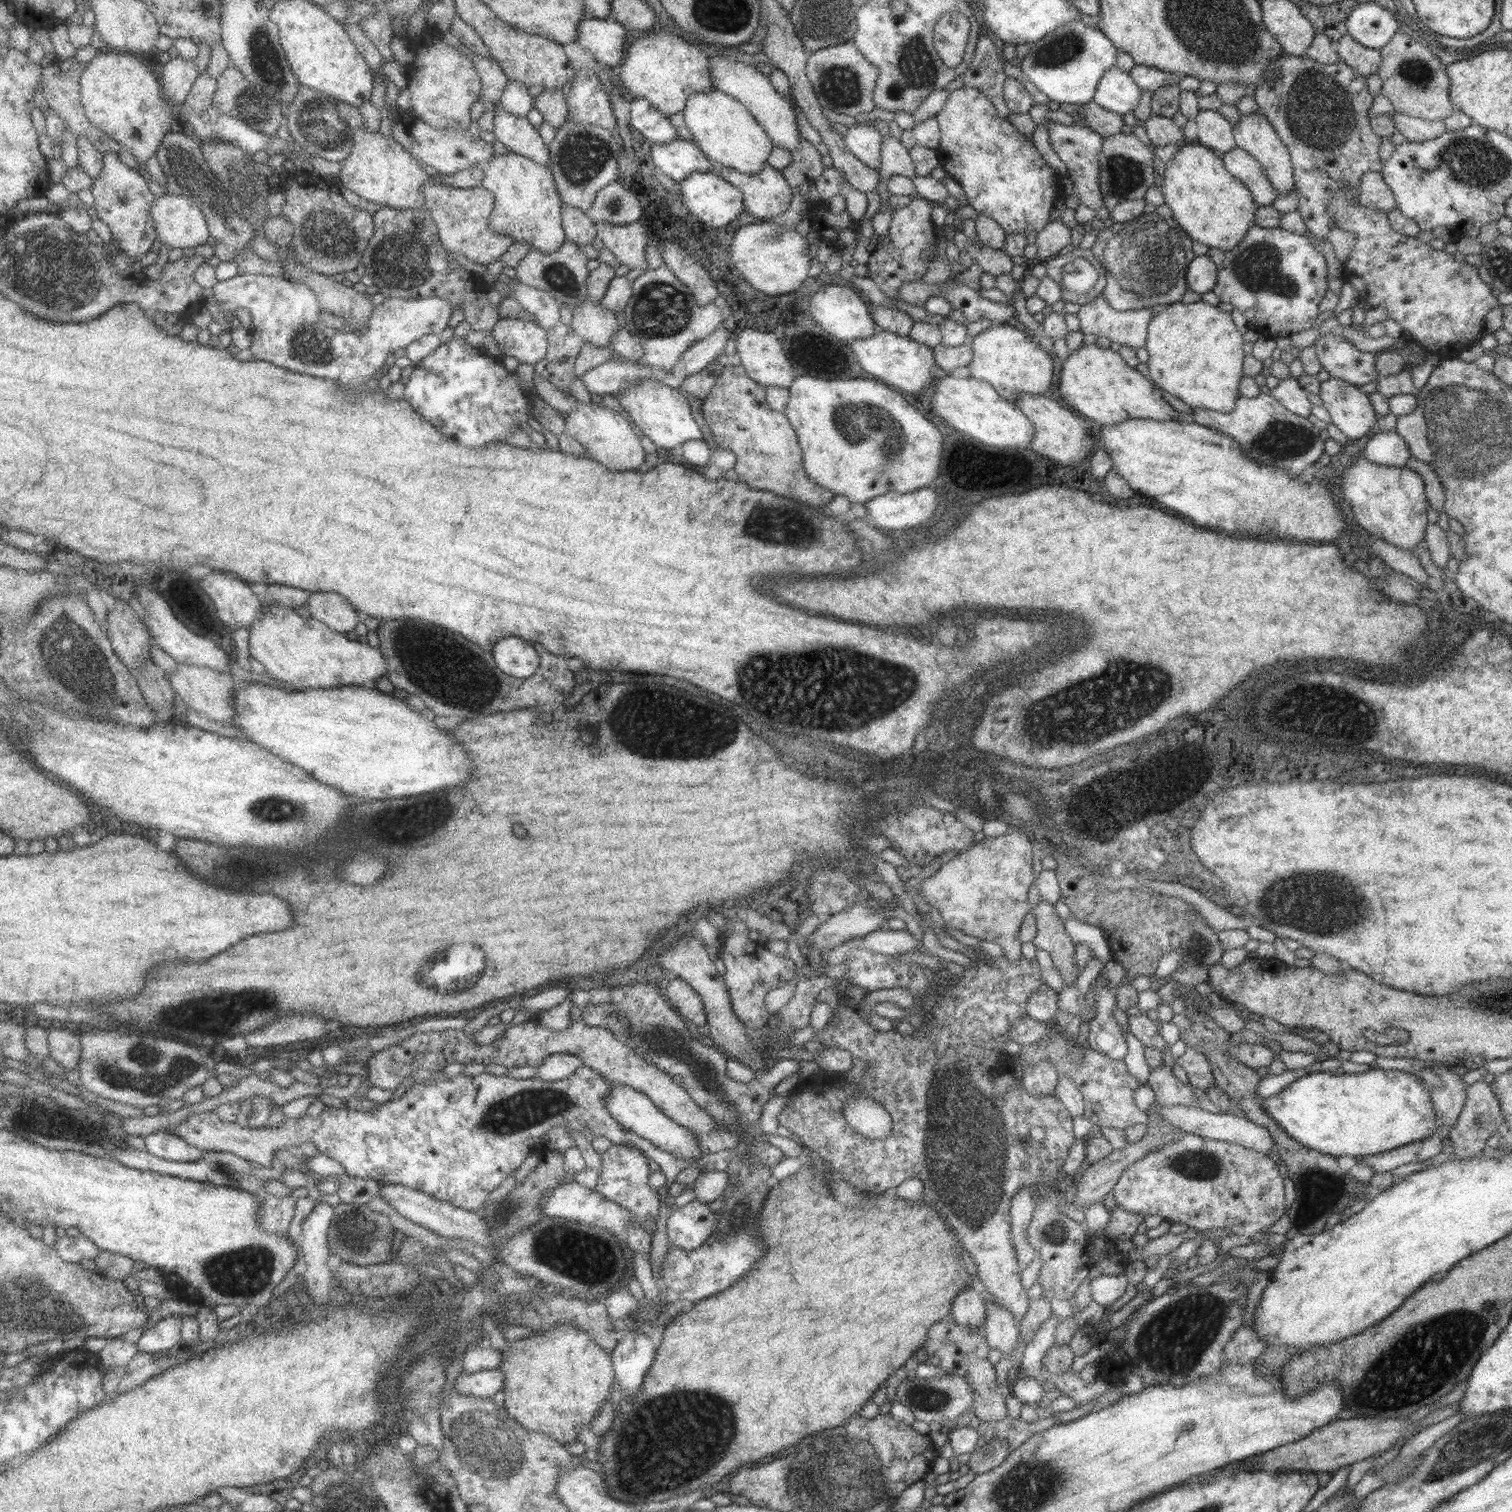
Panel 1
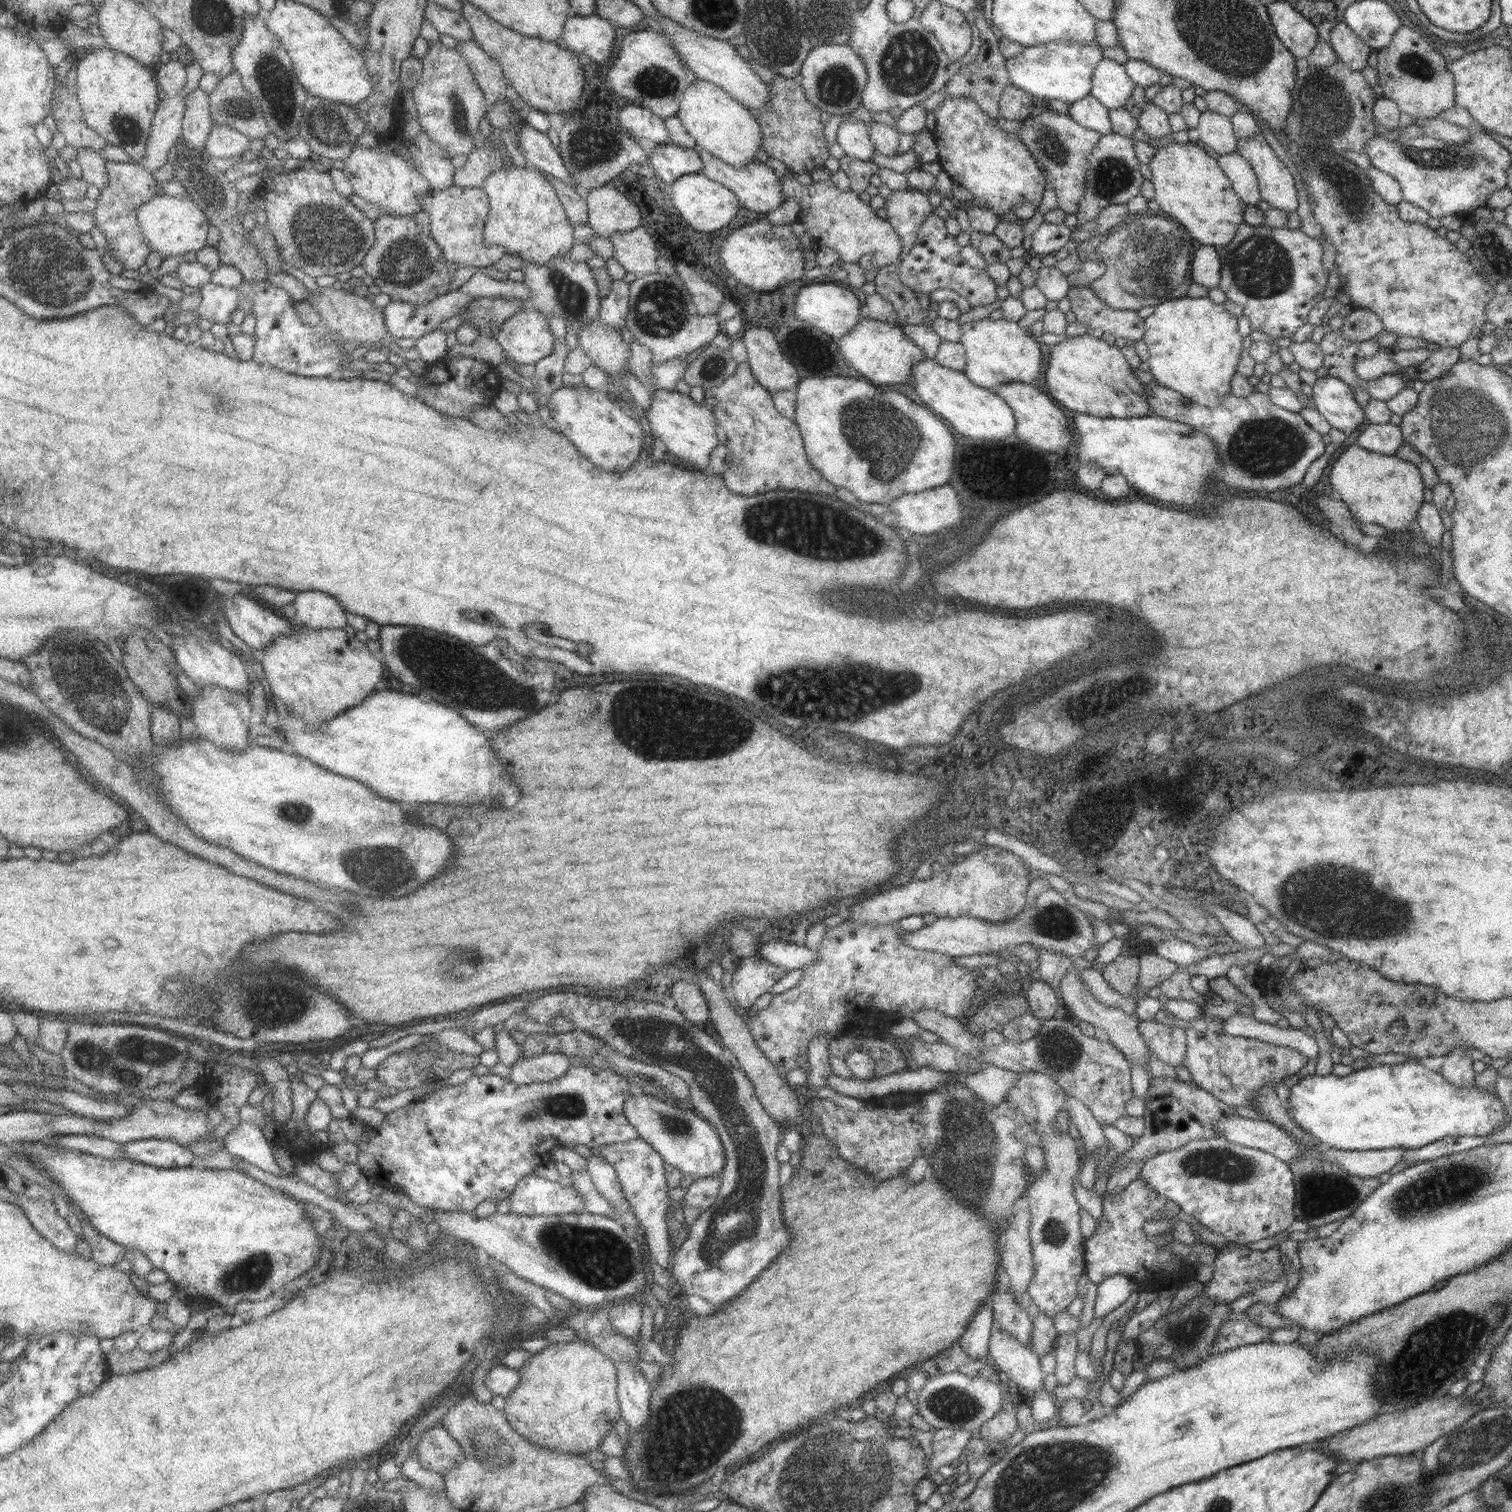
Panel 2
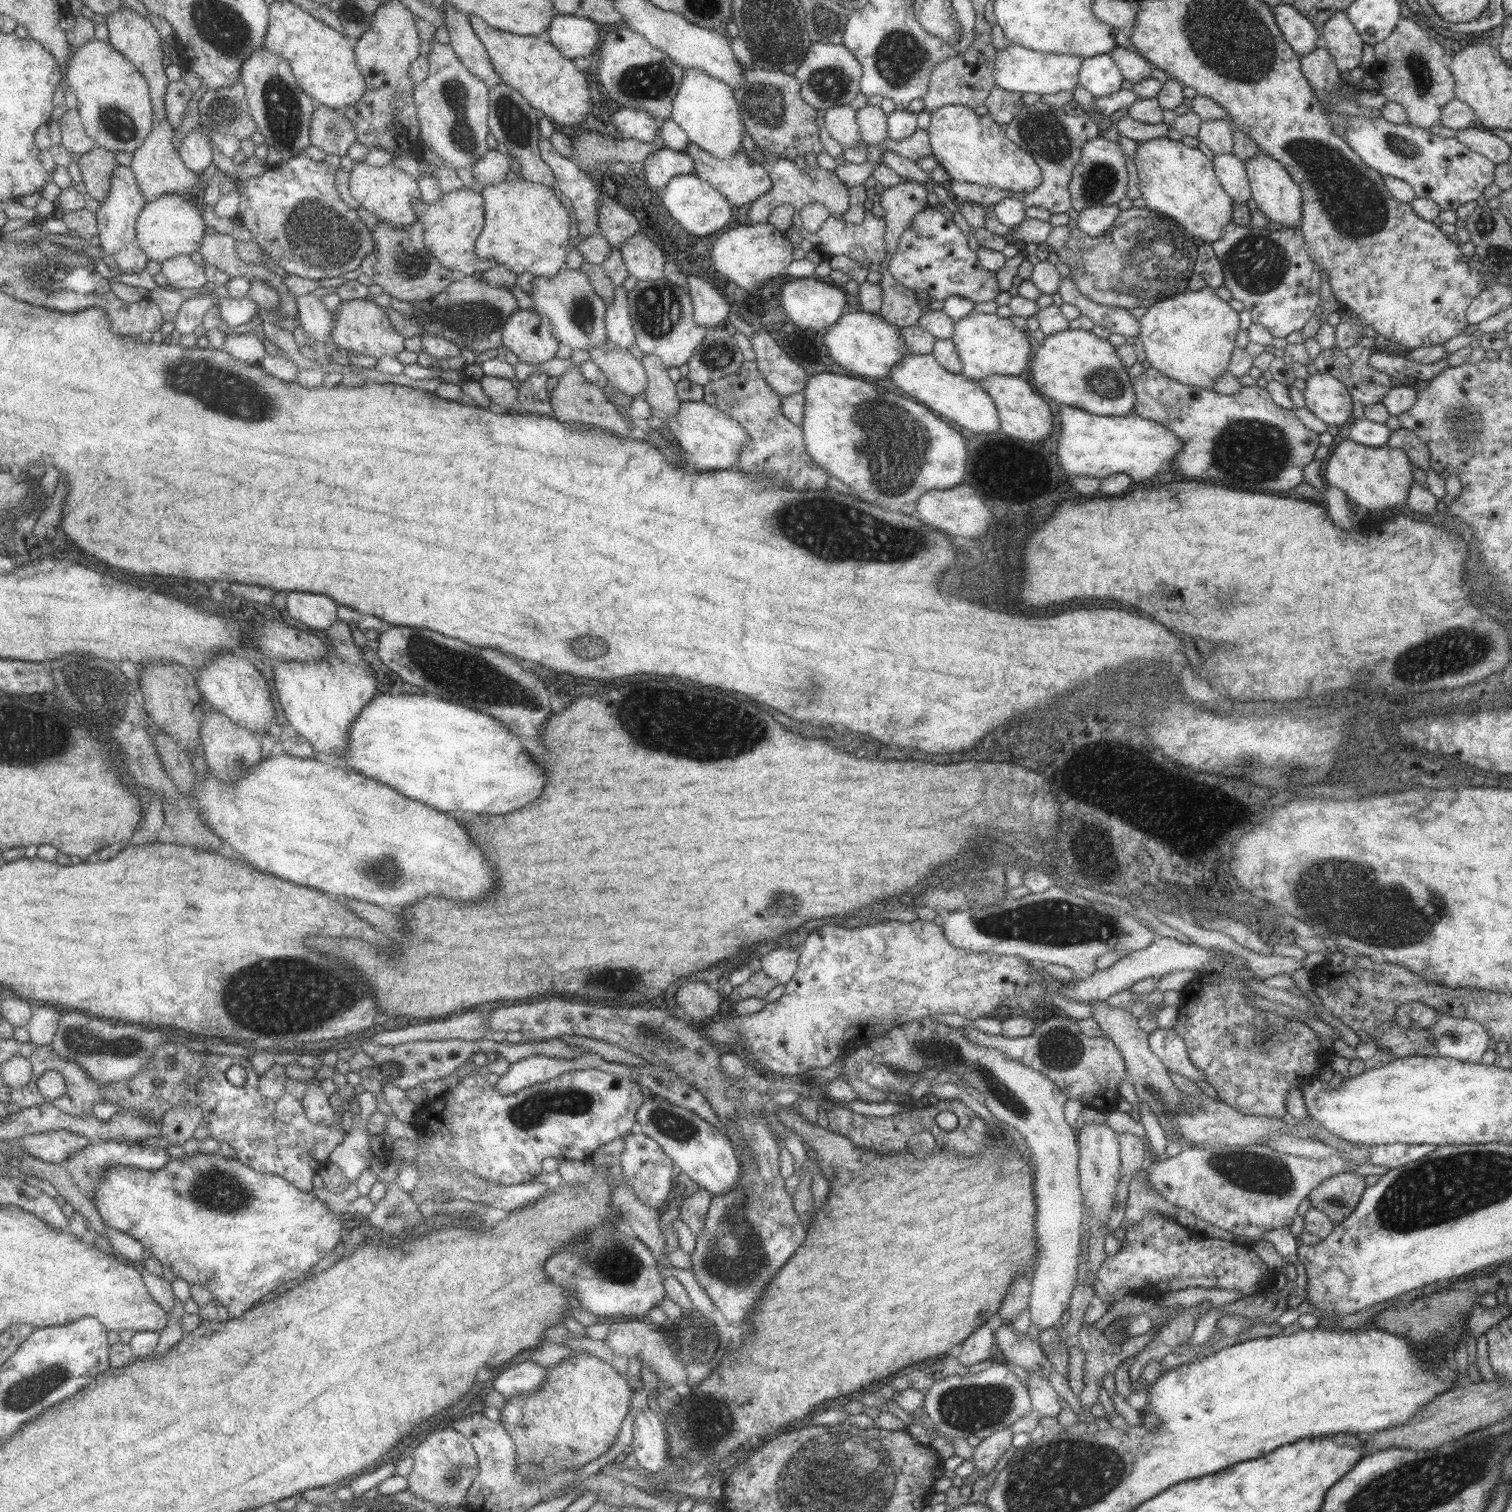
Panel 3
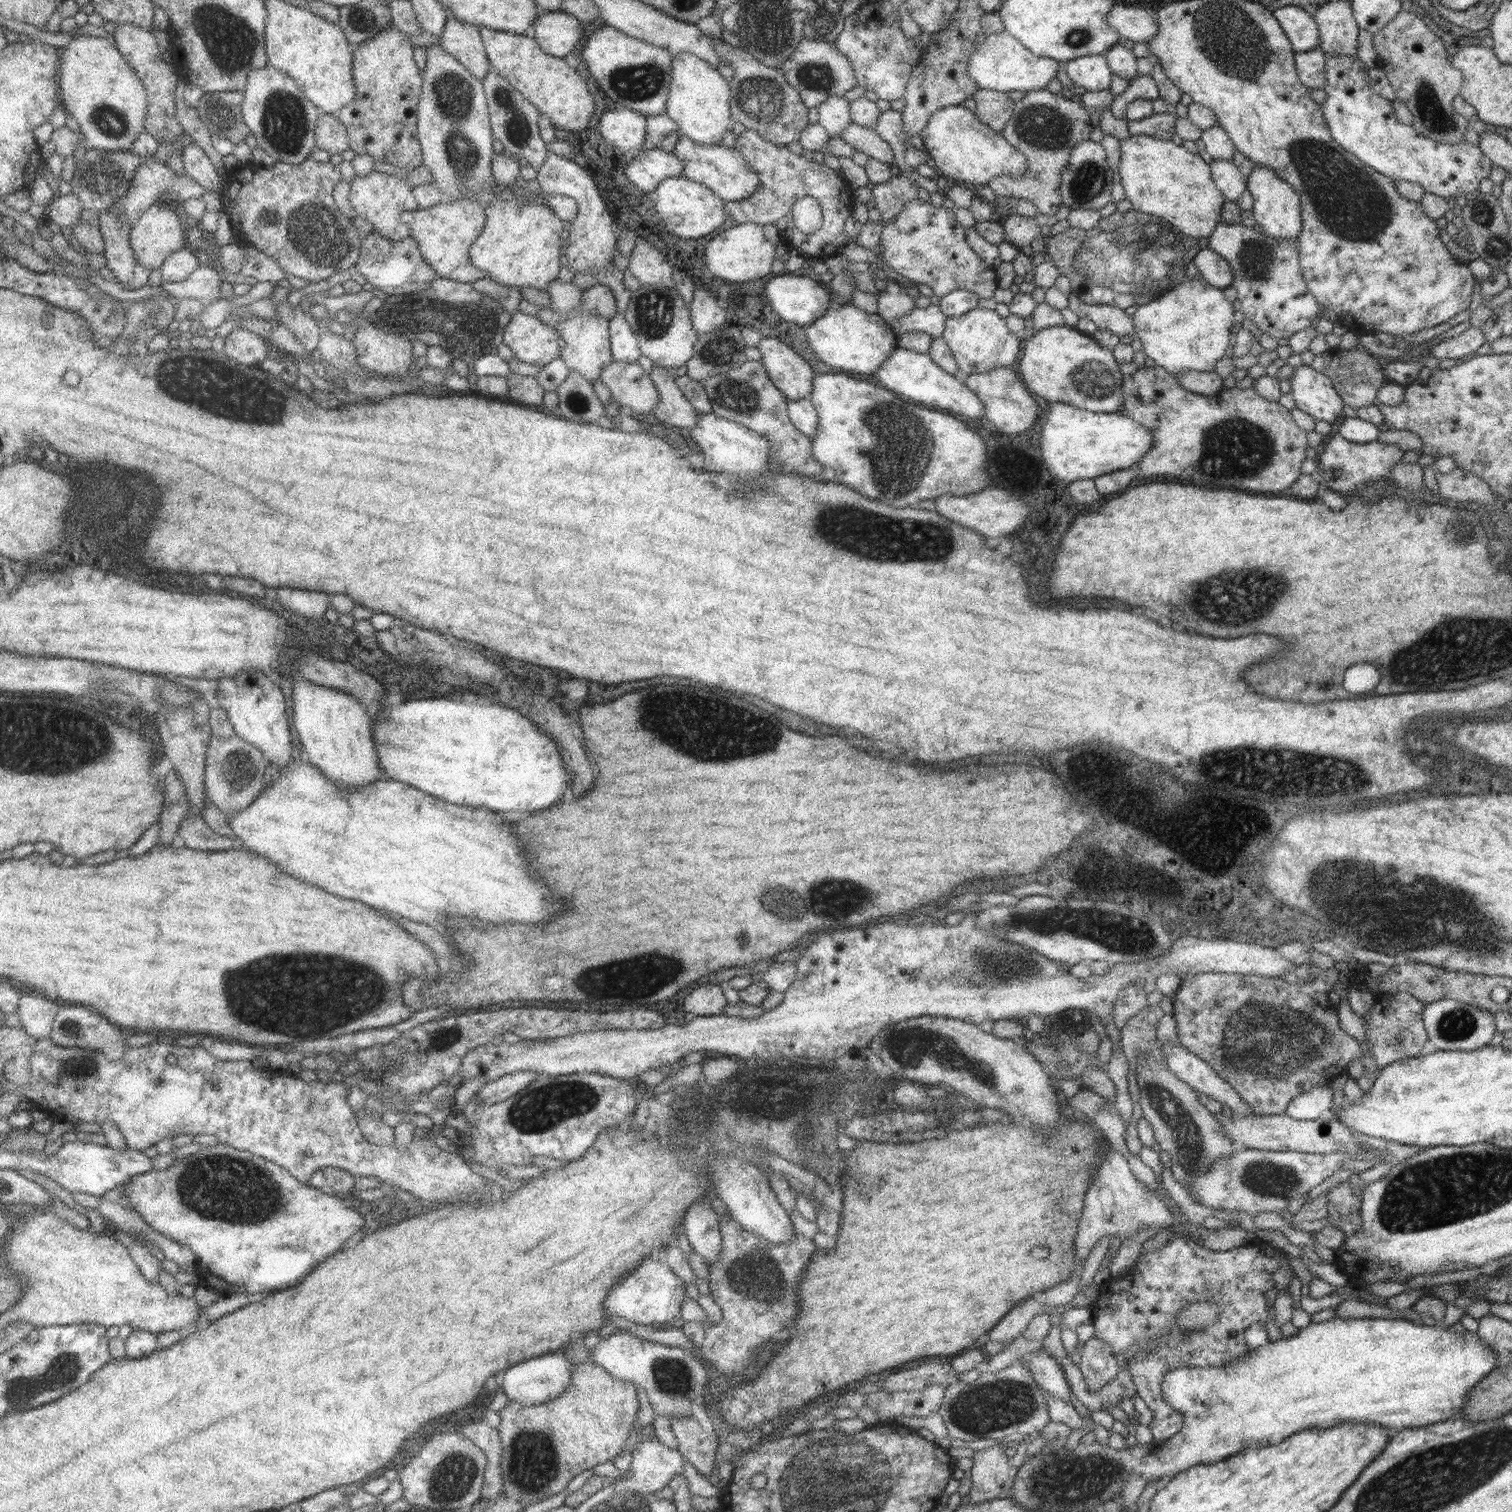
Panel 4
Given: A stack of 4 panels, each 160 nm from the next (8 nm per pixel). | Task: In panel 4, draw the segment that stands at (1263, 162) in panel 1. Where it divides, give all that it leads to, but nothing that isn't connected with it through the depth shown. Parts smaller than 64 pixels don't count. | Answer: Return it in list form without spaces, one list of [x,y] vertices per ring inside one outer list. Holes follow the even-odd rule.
[[[1254,167],[1246,178],[1246,189],[1252,196],[1250,211],[1263,233],[1278,239],[1297,238],[1302,227],[1300,196],[1288,182],[1282,181],[1270,168]]]

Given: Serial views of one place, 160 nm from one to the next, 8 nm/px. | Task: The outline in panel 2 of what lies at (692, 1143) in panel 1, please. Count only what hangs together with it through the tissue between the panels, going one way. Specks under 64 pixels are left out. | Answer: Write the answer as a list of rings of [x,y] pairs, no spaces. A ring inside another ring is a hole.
[[[646,1095],[627,1098],[623,1110],[626,1121],[637,1131],[641,1140],[653,1147],[665,1165],[669,1164],[694,1179],[722,1171],[724,1150],[716,1130],[689,1106],[677,1107]]]

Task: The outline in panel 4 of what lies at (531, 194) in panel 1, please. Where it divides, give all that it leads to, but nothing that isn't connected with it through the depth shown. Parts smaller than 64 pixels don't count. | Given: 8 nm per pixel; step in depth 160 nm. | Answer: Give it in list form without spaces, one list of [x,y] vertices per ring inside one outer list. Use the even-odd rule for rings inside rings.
[[[496,197],[486,207],[488,224],[484,233],[473,243],[470,250],[472,263],[486,270],[497,282],[515,288],[535,288],[548,292],[549,286],[560,274],[559,234],[563,222],[545,202],[521,202],[516,199],[502,200]]]

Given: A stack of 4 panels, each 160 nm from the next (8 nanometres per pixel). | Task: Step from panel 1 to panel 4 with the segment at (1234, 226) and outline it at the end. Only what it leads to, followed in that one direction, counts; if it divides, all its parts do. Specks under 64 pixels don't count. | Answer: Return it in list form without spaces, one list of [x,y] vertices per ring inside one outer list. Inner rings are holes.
[[[1131,135],[1129,139],[1119,141],[1119,154],[1119,182],[1133,210],[1164,218],[1185,236],[1193,238],[1207,238],[1220,223],[1221,209],[1226,200],[1212,181],[1210,166],[1197,153],[1193,154],[1182,145],[1173,144],[1171,141],[1145,135]]]

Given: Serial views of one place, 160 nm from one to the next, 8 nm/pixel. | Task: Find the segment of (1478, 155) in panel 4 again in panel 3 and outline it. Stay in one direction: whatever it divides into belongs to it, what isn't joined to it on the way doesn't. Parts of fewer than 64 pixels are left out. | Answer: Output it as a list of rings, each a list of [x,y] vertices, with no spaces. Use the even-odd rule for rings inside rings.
[[[1345,115],[1344,117],[1346,118],[1346,129],[1343,131],[1343,140],[1369,168],[1376,170],[1381,175],[1406,182],[1412,188],[1415,197],[1431,199],[1437,203],[1440,210],[1455,211],[1461,204],[1469,202],[1469,200],[1476,200],[1482,194],[1483,188],[1493,182],[1496,164],[1485,156],[1467,149],[1457,139],[1441,137],[1408,123],[1391,124],[1382,116],[1379,119]]]

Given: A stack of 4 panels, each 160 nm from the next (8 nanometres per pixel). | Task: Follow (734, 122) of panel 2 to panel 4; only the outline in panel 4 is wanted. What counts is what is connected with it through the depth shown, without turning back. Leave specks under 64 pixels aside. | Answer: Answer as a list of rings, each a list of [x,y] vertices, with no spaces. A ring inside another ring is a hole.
[[[680,52],[671,57],[671,83],[666,100],[665,114],[677,125],[680,135],[689,138],[697,145],[720,145],[721,139],[733,123],[730,117],[730,88],[727,81],[721,77],[717,68],[709,67],[707,63],[688,52]]]

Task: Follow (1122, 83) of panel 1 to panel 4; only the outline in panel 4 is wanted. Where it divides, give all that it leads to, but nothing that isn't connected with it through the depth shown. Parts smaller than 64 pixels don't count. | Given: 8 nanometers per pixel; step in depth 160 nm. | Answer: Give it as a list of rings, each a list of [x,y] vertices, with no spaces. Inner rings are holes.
[[[1089,55],[1073,58],[1065,64],[1067,76],[1073,84],[1086,91],[1109,89],[1111,70],[1107,66],[1104,55]]]

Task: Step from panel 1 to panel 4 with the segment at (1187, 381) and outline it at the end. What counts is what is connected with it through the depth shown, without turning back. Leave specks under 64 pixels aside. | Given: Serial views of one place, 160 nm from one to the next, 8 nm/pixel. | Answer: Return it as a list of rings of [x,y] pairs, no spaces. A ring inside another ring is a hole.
[[[1185,278],[1183,283],[1153,302],[1137,307],[1132,315],[1133,336],[1139,338],[1144,356],[1169,374],[1181,374],[1186,370],[1211,372],[1229,346],[1230,329],[1235,323],[1231,304],[1221,289],[1209,287],[1201,278]]]

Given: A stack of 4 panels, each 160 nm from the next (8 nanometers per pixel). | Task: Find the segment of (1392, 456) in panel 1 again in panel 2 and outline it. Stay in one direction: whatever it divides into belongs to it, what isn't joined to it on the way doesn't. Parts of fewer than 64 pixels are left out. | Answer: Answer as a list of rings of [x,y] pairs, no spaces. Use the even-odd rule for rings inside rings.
[[[1369,423],[1355,443],[1369,452],[1393,456],[1402,445],[1403,437],[1398,426],[1390,423]]]

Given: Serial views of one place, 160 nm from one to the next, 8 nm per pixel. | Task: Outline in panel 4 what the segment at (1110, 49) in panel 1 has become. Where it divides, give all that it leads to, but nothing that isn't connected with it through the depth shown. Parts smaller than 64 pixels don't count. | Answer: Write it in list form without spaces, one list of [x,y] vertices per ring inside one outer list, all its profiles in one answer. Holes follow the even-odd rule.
[[[1003,30],[999,35],[987,35],[983,45],[971,51],[967,61],[967,76],[975,82],[978,89],[999,91],[1002,93],[1018,90],[1027,92],[1045,88],[1051,80],[1057,79],[1057,61],[1031,54],[1008,33]]]

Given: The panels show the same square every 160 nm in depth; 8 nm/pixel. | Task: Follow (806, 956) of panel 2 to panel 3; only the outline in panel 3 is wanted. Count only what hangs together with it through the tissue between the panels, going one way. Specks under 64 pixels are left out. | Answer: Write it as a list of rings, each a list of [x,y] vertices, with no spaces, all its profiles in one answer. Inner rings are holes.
[[[775,947],[765,956],[758,956],[760,969],[773,978],[776,984],[787,984],[797,969],[799,954],[798,949]]]

